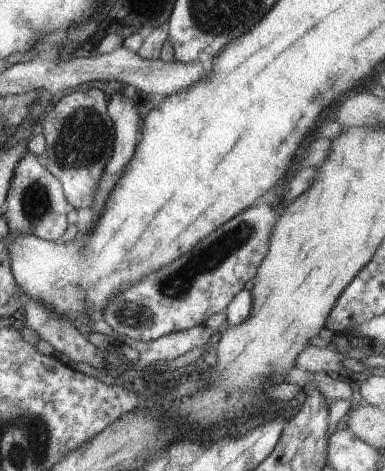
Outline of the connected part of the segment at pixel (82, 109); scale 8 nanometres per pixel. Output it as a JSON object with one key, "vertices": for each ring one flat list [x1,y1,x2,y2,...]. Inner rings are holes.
{"vertices":[[76,88,76,92,66,94,40,120,47,149,44,155,37,157,43,161,46,172,61,182,67,201,76,210,92,204,98,182,112,158,116,132,108,112,108,102,106,94,99,88]]}

